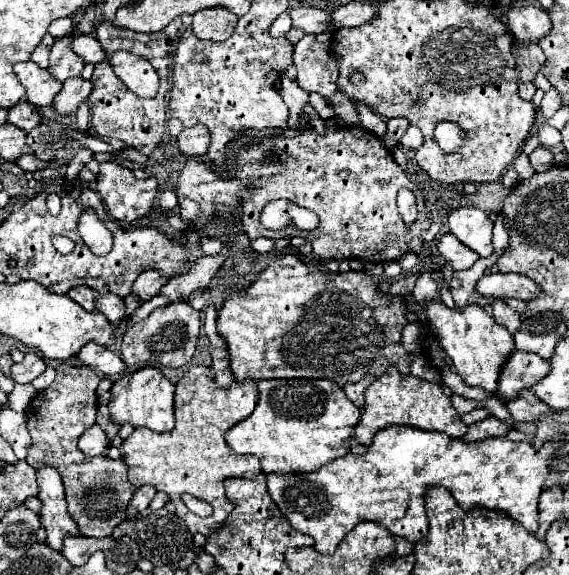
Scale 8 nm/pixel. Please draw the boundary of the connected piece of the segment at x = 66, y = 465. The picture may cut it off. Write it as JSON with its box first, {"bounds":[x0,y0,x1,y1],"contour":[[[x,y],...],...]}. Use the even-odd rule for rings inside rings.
{"bounds":[25,366,135,536],"contour":[[[57,366],[57,376],[55,382],[45,388],[43,392],[39,392],[31,404],[27,406],[25,414],[27,414],[27,430],[31,436],[31,446],[29,446],[29,456],[27,462],[33,468],[39,468],[41,464],[47,464],[51,468],[55,468],[65,484],[65,494],[67,494],[67,510],[71,514],[71,518],[77,522],[79,530],[83,536],[111,536],[113,528],[123,522],[125,518],[125,510],[127,504],[135,492],[135,486],[131,486],[127,482],[127,466],[123,460],[111,460],[109,456],[85,456],[79,448],[77,448],[77,440],[79,436],[91,428],[95,424],[95,414],[97,414],[97,386],[101,382],[101,378],[97,376],[97,372],[93,372],[87,366]]]}

